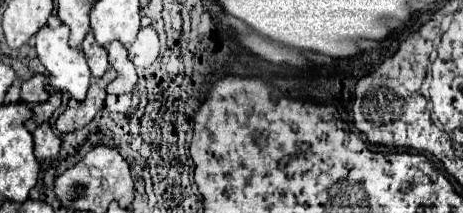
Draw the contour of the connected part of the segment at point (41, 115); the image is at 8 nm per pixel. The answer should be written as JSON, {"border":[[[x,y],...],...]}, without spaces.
{"border":[[[53,92],[53,94],[51,94],[51,98],[49,98],[47,102],[33,106],[33,112],[35,112],[33,120],[35,120],[37,124],[41,124],[41,122],[49,120],[49,118],[51,118],[51,114],[53,114],[59,106],[61,106],[61,92]]]}

